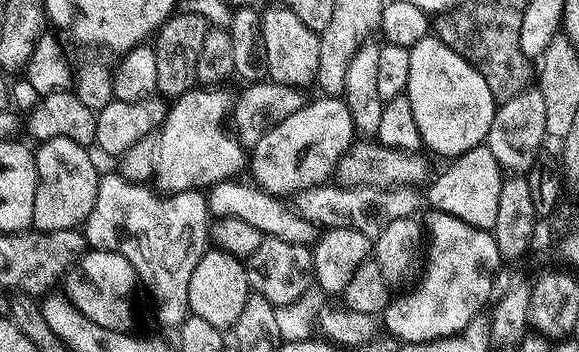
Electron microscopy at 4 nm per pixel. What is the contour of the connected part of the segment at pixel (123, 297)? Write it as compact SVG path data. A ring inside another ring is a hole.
M87 250L64 276L64 294L71 306L88 321L104 325L104 329L129 332L134 323L134 287L136 276L132 265L115 251Z

